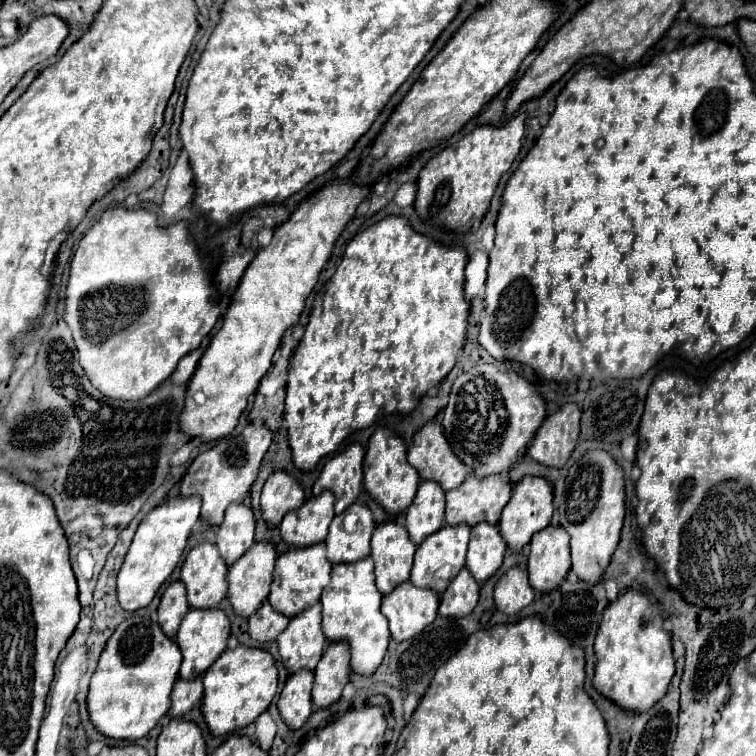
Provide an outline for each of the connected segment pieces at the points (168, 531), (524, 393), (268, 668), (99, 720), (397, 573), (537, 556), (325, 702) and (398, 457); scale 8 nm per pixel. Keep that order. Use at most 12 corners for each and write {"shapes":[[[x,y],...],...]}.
{"shapes":[[[173,496],[139,524],[117,576],[123,610],[151,604],[199,520]],[[495,364],[455,380],[441,426],[473,476],[511,470],[545,416]],[[225,650],[203,676],[213,736],[255,722],[277,690],[267,650]],[[131,616],[87,694],[103,736],[143,738],[169,712],[181,650]],[[385,522],[371,538],[383,596],[409,580],[417,548],[403,526]],[[559,526],[529,544],[529,582],[553,592],[571,568]],[[329,644],[313,670],[313,704],[329,708],[349,682],[349,648]],[[379,428],[367,446],[363,484],[391,516],[405,512],[419,474],[405,444]]]}

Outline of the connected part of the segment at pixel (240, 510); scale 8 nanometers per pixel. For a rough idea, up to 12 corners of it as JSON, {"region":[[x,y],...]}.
{"region":[[233,504],[217,528],[217,548],[227,566],[253,546],[255,518]]}

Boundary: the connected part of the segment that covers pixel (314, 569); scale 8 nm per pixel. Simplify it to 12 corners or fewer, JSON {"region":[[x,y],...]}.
{"region":[[325,544],[277,558],[269,604],[293,618],[329,582]]}

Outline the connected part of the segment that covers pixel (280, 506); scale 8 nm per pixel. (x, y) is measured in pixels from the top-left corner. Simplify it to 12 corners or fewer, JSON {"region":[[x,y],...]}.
{"region":[[273,472],[261,492],[269,528],[305,502],[303,488],[287,474]]}

